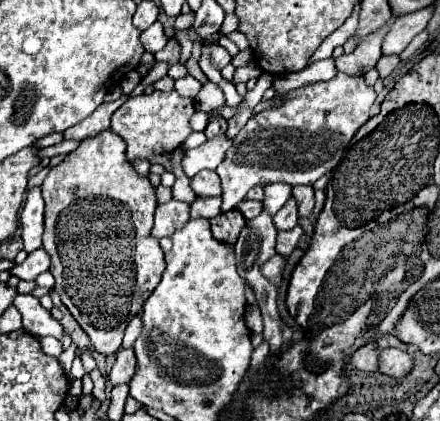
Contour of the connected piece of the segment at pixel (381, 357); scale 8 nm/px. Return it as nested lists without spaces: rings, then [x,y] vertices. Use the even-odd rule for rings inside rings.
[[[396,347],[378,349],[378,371],[400,379],[410,369],[412,369],[412,355],[408,355],[408,351],[402,351]]]

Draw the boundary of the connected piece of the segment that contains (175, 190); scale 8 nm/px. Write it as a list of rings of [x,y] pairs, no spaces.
[[[178,147],[178,149],[174,149],[172,153],[174,153],[174,175],[176,175],[176,183],[174,183],[174,187],[172,187],[172,197],[174,199],[178,199],[178,201],[186,201],[186,203],[192,203],[194,201],[194,191],[190,189],[190,185],[188,185],[188,177],[186,177],[186,173],[182,171],[182,155],[184,155],[184,151],[186,149],[182,149],[182,147]]]

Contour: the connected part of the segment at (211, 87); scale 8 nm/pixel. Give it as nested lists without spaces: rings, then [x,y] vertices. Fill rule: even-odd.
[[[206,83],[206,85],[200,89],[198,97],[194,99],[196,109],[198,109],[198,111],[206,111],[206,113],[214,111],[214,107],[220,107],[224,101],[226,101],[226,99],[224,99],[224,93],[222,93],[214,83]]]

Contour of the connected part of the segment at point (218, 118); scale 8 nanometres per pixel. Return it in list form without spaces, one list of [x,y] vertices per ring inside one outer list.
[[[212,113],[210,115],[210,121],[208,121],[208,127],[206,127],[206,137],[208,139],[212,139],[212,137],[216,137],[216,135],[220,135],[220,133],[224,133],[226,131],[226,127],[228,127],[228,123],[226,123],[226,119],[222,117],[222,115],[218,115],[218,113]]]

